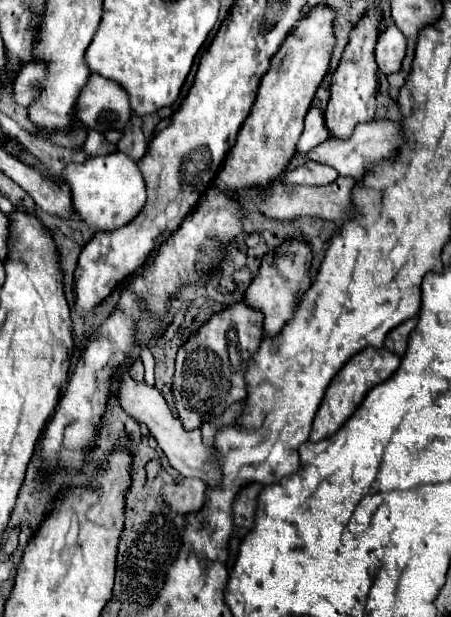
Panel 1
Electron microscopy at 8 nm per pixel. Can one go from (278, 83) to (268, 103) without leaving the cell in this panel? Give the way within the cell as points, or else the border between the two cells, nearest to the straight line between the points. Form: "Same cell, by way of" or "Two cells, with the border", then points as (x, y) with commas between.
Same cell, by way of (272, 93)

